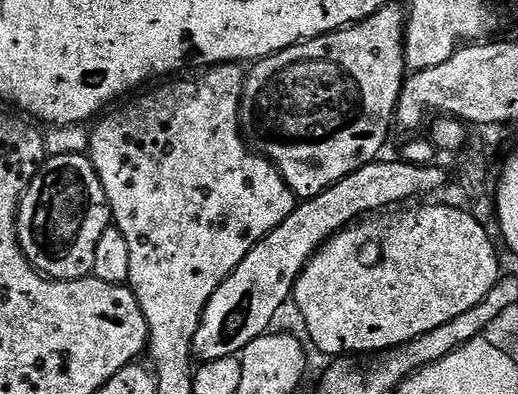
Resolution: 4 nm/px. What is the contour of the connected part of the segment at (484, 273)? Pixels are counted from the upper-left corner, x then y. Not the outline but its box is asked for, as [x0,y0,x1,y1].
[293,206,501,356]

